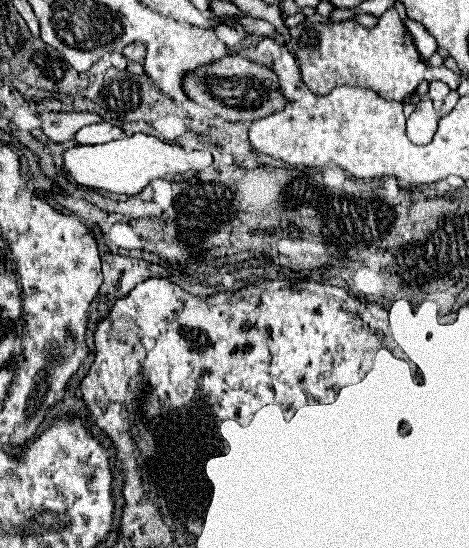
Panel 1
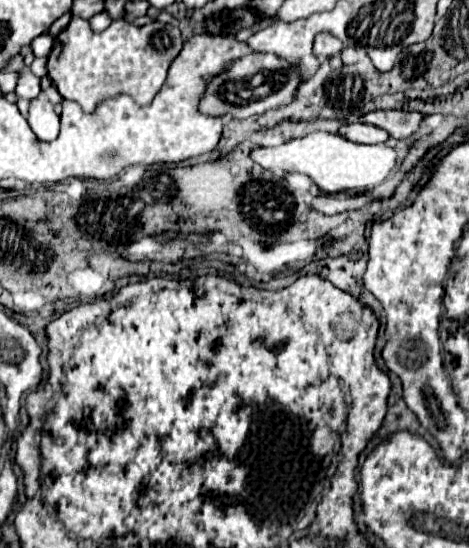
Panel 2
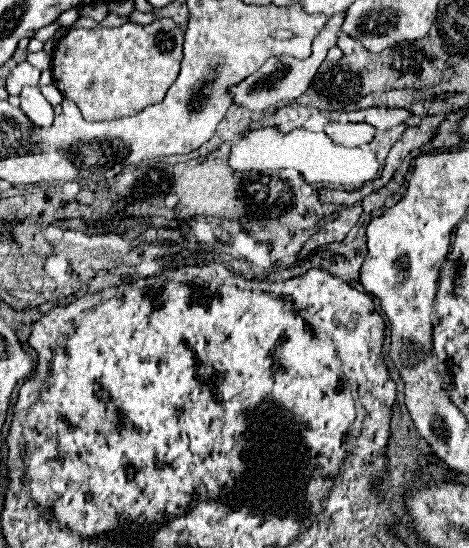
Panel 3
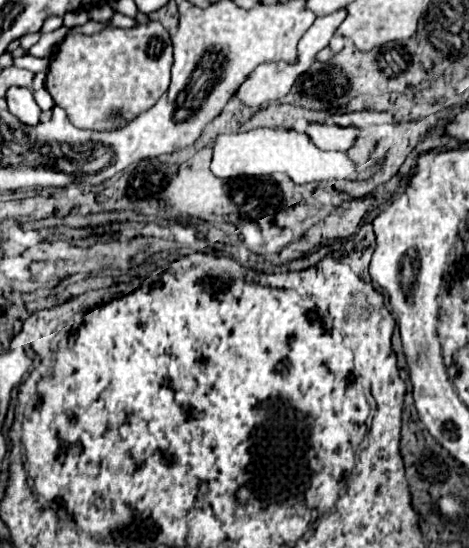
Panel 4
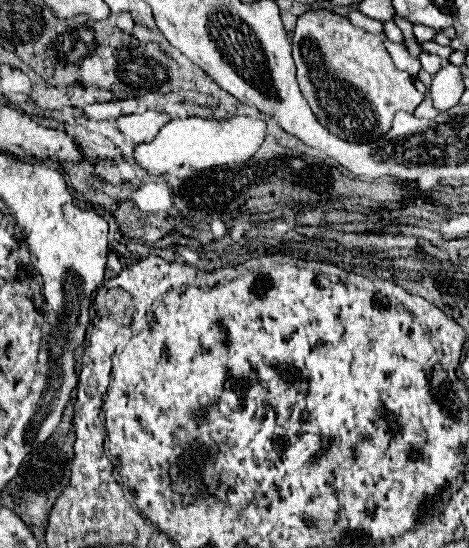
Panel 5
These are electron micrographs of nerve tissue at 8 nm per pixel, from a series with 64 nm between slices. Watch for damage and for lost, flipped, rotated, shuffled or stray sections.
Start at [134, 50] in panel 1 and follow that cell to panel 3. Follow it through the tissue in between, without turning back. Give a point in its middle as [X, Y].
[226, 40]

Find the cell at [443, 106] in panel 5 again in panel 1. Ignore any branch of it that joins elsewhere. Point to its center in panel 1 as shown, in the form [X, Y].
[421, 125]

